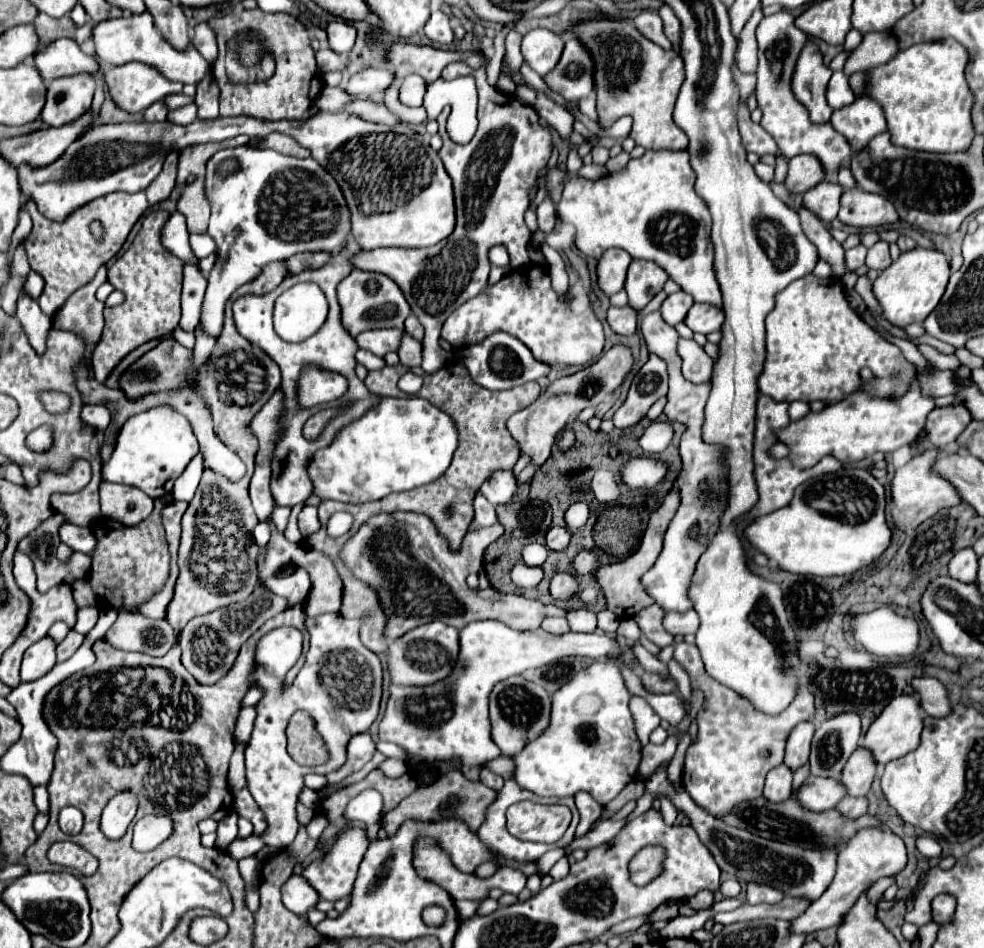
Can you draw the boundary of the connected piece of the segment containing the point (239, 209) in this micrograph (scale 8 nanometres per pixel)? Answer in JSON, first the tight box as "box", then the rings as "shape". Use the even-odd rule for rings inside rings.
{"box":[200,138,350,338],"shape":[[[252,138],[244,146],[220,150],[206,164],[204,194],[212,208],[206,234],[216,242],[216,264],[208,278],[208,290],[202,306],[200,324],[204,332],[208,332],[214,338],[220,336],[224,304],[230,298],[230,294],[244,282],[256,278],[262,266],[274,260],[288,260],[292,254],[306,250],[328,250],[330,254],[338,254],[342,250],[344,240],[350,236],[348,206],[344,202],[344,196],[340,194],[340,188],[336,186],[336,180],[314,158],[300,160],[294,156],[284,156],[276,150],[260,148],[260,142],[262,138]],[[225,159],[238,160],[240,172],[234,172],[224,178],[216,176],[218,165]]]}

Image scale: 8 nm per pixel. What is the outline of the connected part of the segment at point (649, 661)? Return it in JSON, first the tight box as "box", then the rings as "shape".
{"box":[634,646,668,674],"shape":[[[634,646],[634,652],[636,652],[636,656],[640,658],[640,664],[644,666],[644,670],[646,672],[664,672],[664,674],[668,674],[668,668],[666,668],[666,664],[664,662],[660,662],[654,654],[650,654],[646,648],[642,648],[642,646]]]}

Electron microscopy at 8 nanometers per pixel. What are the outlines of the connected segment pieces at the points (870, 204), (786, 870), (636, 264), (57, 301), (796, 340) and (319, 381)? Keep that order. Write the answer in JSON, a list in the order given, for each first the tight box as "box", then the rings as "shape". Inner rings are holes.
[{"box":[838,188,898,228],"shape":[[[852,188],[840,198],[838,220],[856,228],[880,228],[898,222],[898,214],[892,202],[888,202],[884,196]]]},{"box":[626,768,836,900],"shape":[[[660,768],[646,782],[646,788],[648,788],[648,792],[636,802],[636,808],[628,814],[626,824],[632,822],[634,818],[638,818],[640,814],[644,814],[646,810],[650,810],[652,802],[658,796],[670,798],[674,802],[674,806],[690,818],[690,824],[696,828],[696,832],[700,834],[700,840],[708,846],[708,850],[716,858],[720,870],[740,882],[766,882],[768,886],[776,886],[778,890],[784,890],[784,894],[788,894],[788,896],[816,900],[822,896],[822,892],[834,878],[836,854],[832,854],[832,850],[826,850],[824,854],[816,854],[816,850],[800,850],[798,846],[788,846],[784,842],[766,840],[748,830],[728,826],[724,820],[720,820],[720,818],[712,816],[710,812],[706,812],[704,808],[696,806],[688,794],[674,792],[672,784],[666,778],[666,768]]]},{"box":[626,260,668,310],"shape":[[[634,260],[628,268],[626,278],[626,292],[630,298],[630,306],[634,310],[642,310],[652,296],[656,296],[668,280],[668,274],[654,262],[648,260]]]},{"box":[26,152,178,316],"shape":[[[172,152],[166,156],[164,168],[162,172],[154,178],[154,182],[140,190],[138,194],[106,194],[100,196],[92,202],[88,202],[84,208],[74,210],[64,222],[54,222],[54,220],[46,220],[38,208],[34,200],[28,200],[26,210],[32,216],[32,232],[26,240],[26,252],[28,252],[28,260],[30,260],[30,268],[36,270],[38,274],[44,276],[44,292],[38,298],[38,304],[42,308],[42,312],[46,316],[54,316],[64,302],[74,294],[74,290],[86,286],[96,270],[106,264],[112,256],[118,254],[118,250],[122,248],[128,232],[132,230],[132,226],[136,224],[136,220],[154,204],[166,200],[176,184],[176,172],[178,172],[178,152]],[[98,220],[104,228],[104,236],[102,240],[94,240],[94,236],[90,234],[90,224]]]},{"box":[758,274,914,404],"shape":[[[808,274],[791,282],[775,299],[774,310],[766,316],[766,362],[764,372],[758,378],[758,388],[762,394],[768,394],[778,402],[822,400],[824,404],[832,404],[866,386],[858,374],[862,368],[870,368],[874,372],[876,382],[868,384],[866,388],[876,390],[876,394],[900,394],[900,390],[908,386],[908,378],[914,374],[912,364],[902,356],[898,346],[884,340],[850,308],[846,294],[842,300],[840,280],[816,278],[814,274]]]},{"box":[300,370,348,406],"shape":[[[306,370],[300,378],[300,404],[316,406],[344,396],[348,382],[340,374],[324,374],[324,370]]]}]

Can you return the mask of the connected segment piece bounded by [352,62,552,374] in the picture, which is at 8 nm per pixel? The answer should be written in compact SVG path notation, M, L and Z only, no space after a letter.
M454 62L448 64L442 70L442 78L444 80L454 80L456 76L474 76L476 78L476 86L478 86L478 130L474 134L474 138L468 144L456 144L450 140L450 136L446 134L446 120L450 114L450 106L446 106L442 110L442 114L438 116L438 124L440 124L440 136L442 136L442 148L440 148L440 158L444 162L444 168L448 172L448 176L452 178L452 186L454 186L454 200L456 200L456 228L454 232L444 238L442 242L438 242L432 248L376 248L376 250L360 250L356 256L352 256L352 264L360 270L370 270L370 272L378 272L378 274L386 274L388 278L392 278L400 290L406 296L406 302L412 308L412 314L418 316L420 324L426 330L424 336L424 362L422 362L422 370L426 374L434 374L440 368L448 366L452 362L452 354L444 352L440 348L440 330L442 324L446 322L446 318L466 300L474 298L476 294L480 294L484 290L484 286L488 284L488 274L490 274L490 260L488 260L488 250L494 244L504 244L510 252L510 266L516 270L518 266L526 266L530 262L528 252L526 252L526 244L530 242L530 230L524 224L524 212L530 206L530 190L538 178L538 172L548 164L550 158L550 150L552 150L552 140L550 140L550 132L546 128L540 126L538 122L538 114L532 106L526 106L522 102L516 100L516 96L508 96L498 92L496 88L492 88L486 82L486 70L484 68L470 68L464 62Z

